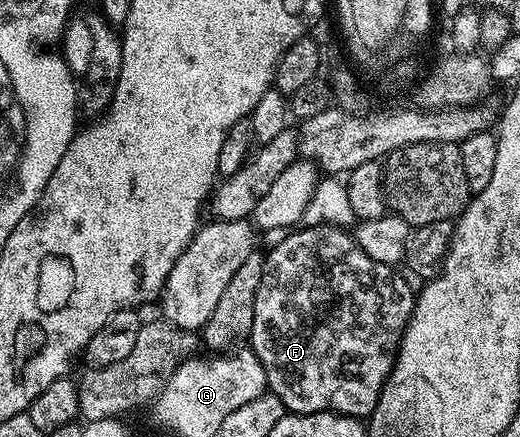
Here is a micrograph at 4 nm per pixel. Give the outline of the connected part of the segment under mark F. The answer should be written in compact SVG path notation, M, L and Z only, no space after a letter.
M339 224L295 228L281 244L266 251L261 288L257 288L253 308L249 349L261 360L270 393L279 397L284 411L316 414L331 410L367 420L379 403L385 380L391 375L395 351L411 319L416 295L398 269L367 256L343 228Z

